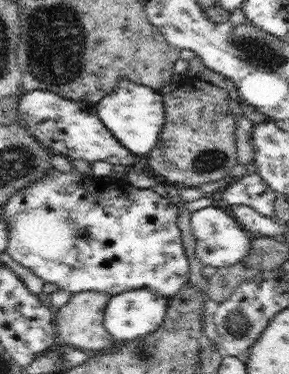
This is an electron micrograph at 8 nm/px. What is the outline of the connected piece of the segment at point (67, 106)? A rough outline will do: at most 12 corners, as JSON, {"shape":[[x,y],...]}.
{"shape":[[22,90],[18,118],[68,159],[134,169],[94,103]]}

